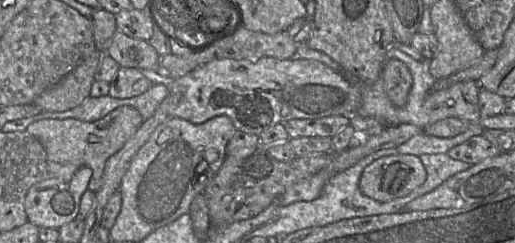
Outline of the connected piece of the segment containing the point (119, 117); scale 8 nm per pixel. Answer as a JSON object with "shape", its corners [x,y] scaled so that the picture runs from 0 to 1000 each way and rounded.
{"shape":[[[233,436],[210,473],[181,502],[144,486],[82,490],[60,506],[50,543],[68,564],[85,605],[93,650],[109,671],[142,671],[179,700],[171,782],[186,790],[198,761],[208,658],[227,630],[258,564],[278,502],[272,461],[254,436]]]}

